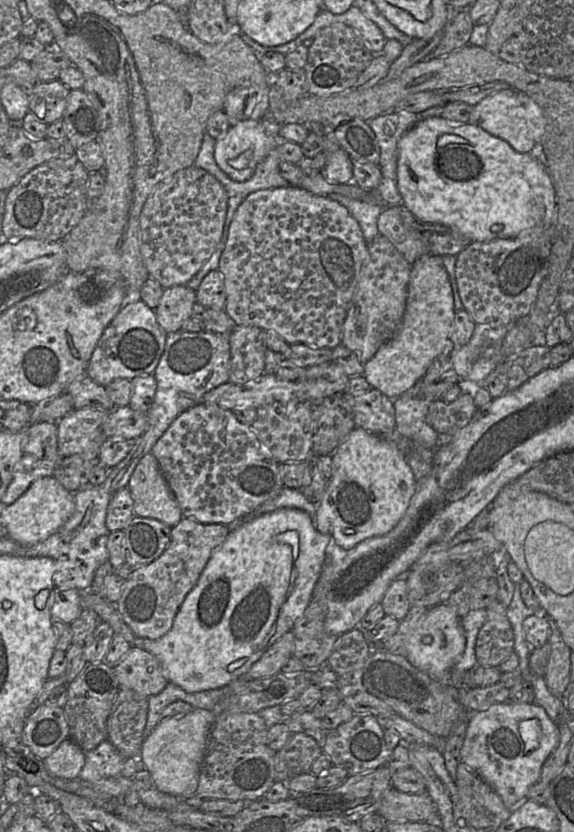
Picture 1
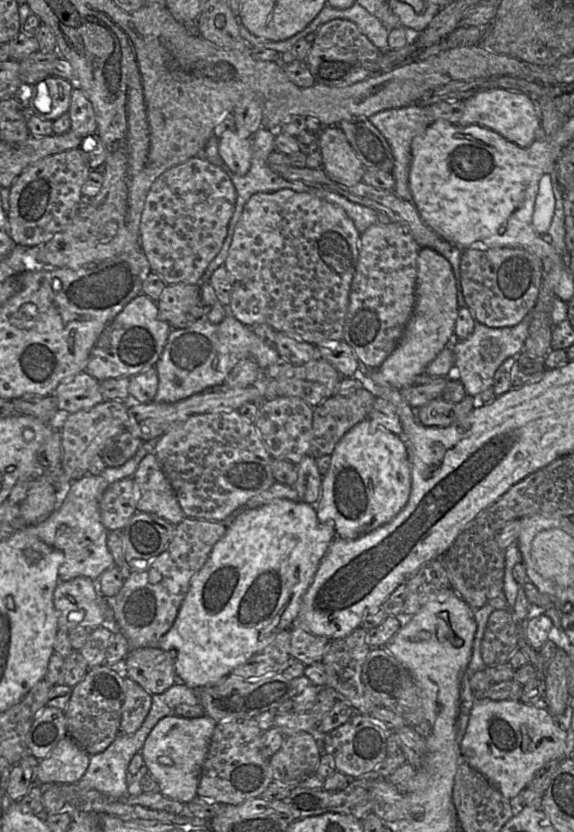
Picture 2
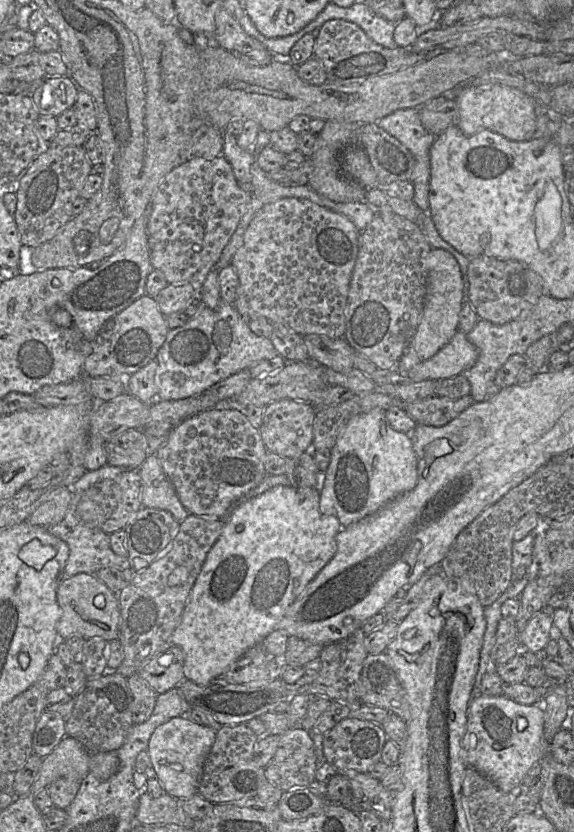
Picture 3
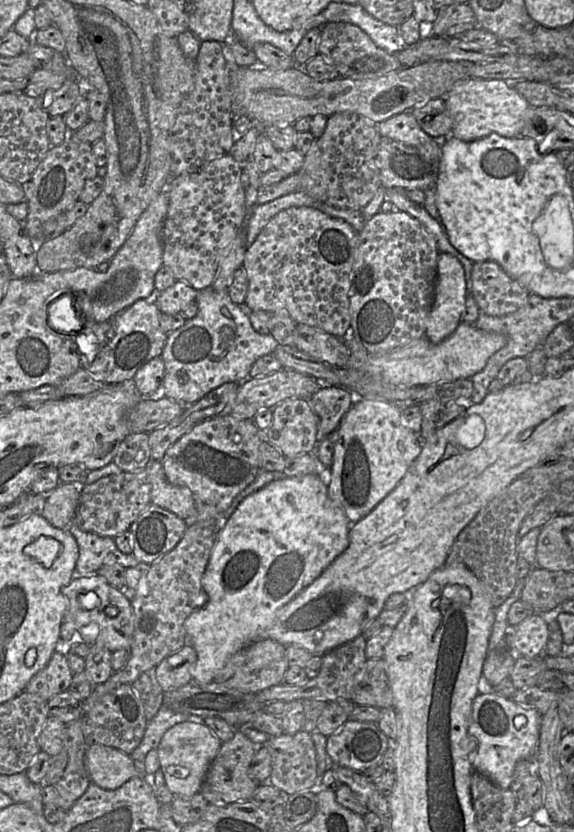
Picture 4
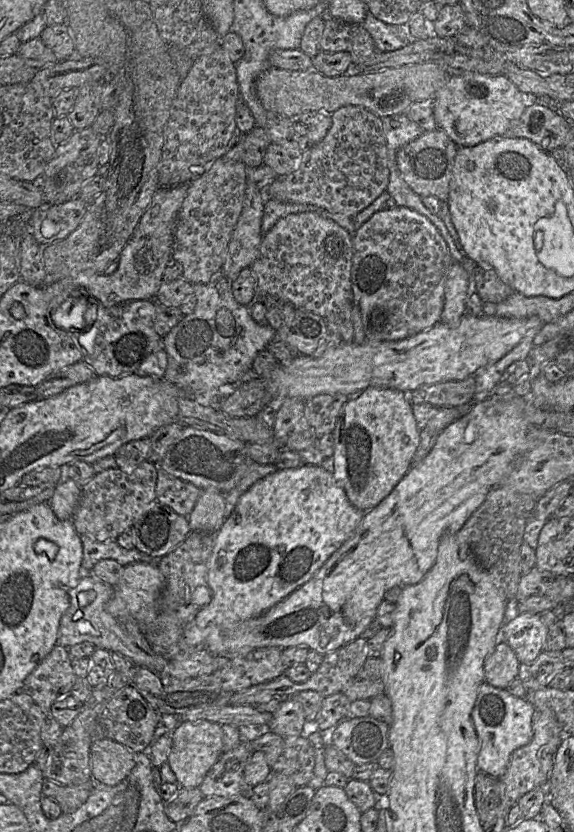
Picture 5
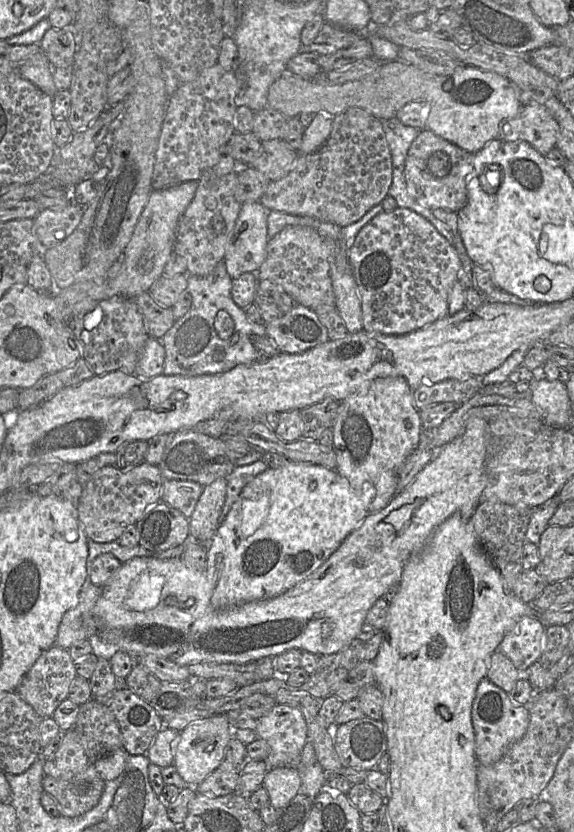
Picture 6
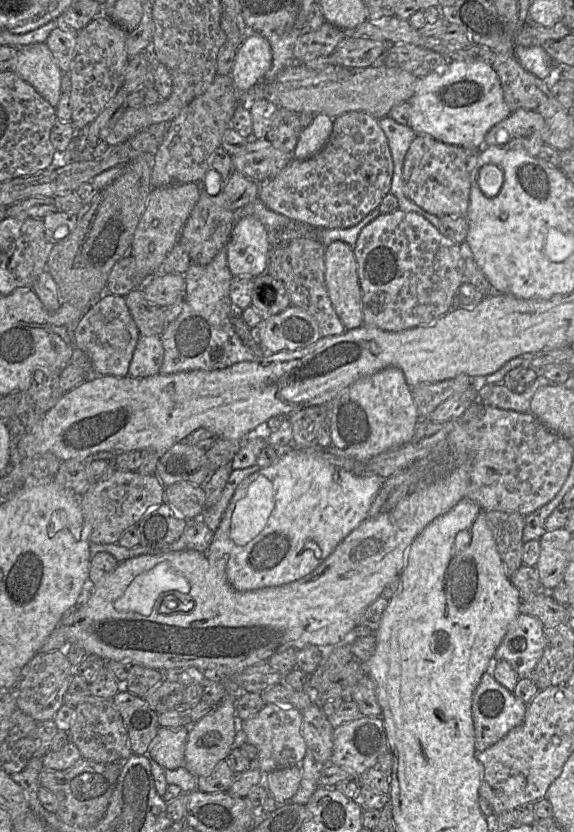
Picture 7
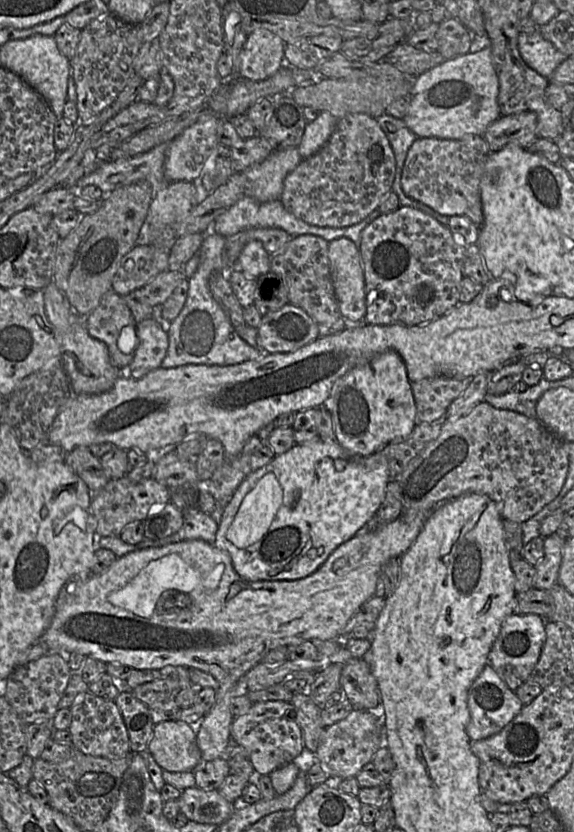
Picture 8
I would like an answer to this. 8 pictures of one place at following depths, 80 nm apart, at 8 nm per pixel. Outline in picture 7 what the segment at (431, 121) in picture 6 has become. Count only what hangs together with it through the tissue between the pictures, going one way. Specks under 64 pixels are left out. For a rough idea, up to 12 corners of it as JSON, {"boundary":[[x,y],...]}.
{"boundary":[[484,60],[419,78],[409,127],[481,149],[512,112]]}

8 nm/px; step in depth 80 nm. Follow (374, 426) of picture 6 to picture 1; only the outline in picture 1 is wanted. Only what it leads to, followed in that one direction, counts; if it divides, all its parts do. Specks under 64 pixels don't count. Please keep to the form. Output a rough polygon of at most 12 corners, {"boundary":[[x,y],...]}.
{"boundary":[[354,427],[316,529],[344,550],[391,531],[417,487],[404,451]]}

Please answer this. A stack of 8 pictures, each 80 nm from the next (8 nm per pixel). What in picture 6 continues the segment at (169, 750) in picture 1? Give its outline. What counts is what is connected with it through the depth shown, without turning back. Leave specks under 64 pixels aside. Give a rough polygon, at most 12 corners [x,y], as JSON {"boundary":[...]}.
{"boundary":[[224,713],[179,732],[173,765],[197,786],[225,760]]}

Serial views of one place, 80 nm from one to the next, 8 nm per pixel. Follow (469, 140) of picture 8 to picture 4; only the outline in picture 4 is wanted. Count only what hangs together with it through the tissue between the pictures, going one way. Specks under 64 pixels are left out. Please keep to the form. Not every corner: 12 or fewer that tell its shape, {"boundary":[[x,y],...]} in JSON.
{"boundary":[[381,137],[381,187],[435,187],[443,140]]}

